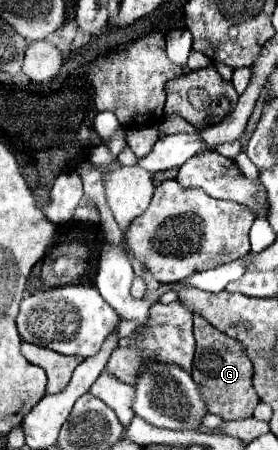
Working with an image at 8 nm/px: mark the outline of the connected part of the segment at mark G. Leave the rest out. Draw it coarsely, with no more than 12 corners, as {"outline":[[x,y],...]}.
{"outline":[[194,316],[190,374],[208,412],[250,418],[252,364],[236,340]]}

